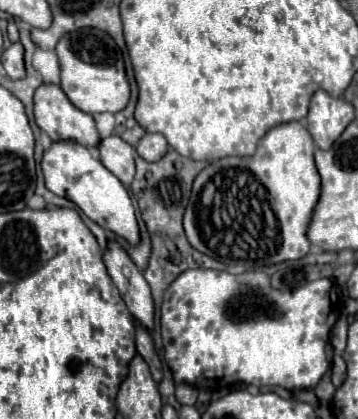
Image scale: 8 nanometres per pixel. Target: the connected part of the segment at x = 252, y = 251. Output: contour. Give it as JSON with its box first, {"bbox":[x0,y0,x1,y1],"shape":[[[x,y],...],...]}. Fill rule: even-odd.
{"bbox":[184,122,320,270],"shape":[[[284,122],[268,130],[258,142],[254,156],[226,156],[208,164],[194,178],[190,202],[184,212],[184,230],[188,232],[190,246],[226,266],[238,264],[244,270],[306,256],[310,250],[306,228],[320,198],[320,176],[314,166],[314,148],[312,136],[302,122]]]}

